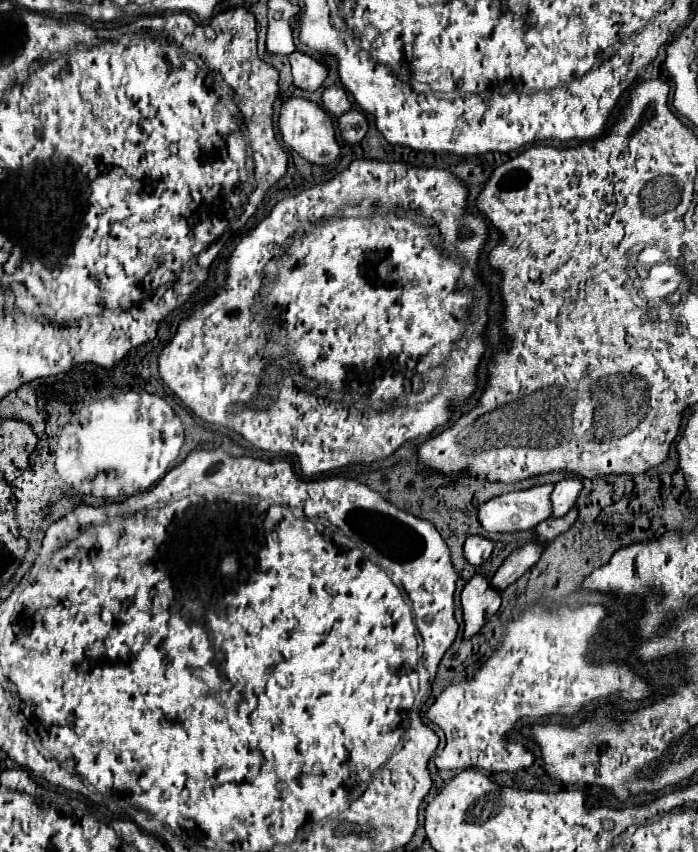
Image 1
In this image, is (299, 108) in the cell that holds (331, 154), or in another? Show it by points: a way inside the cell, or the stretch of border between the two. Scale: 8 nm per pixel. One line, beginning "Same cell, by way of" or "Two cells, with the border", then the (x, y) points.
Same cell, by way of (324, 141)

